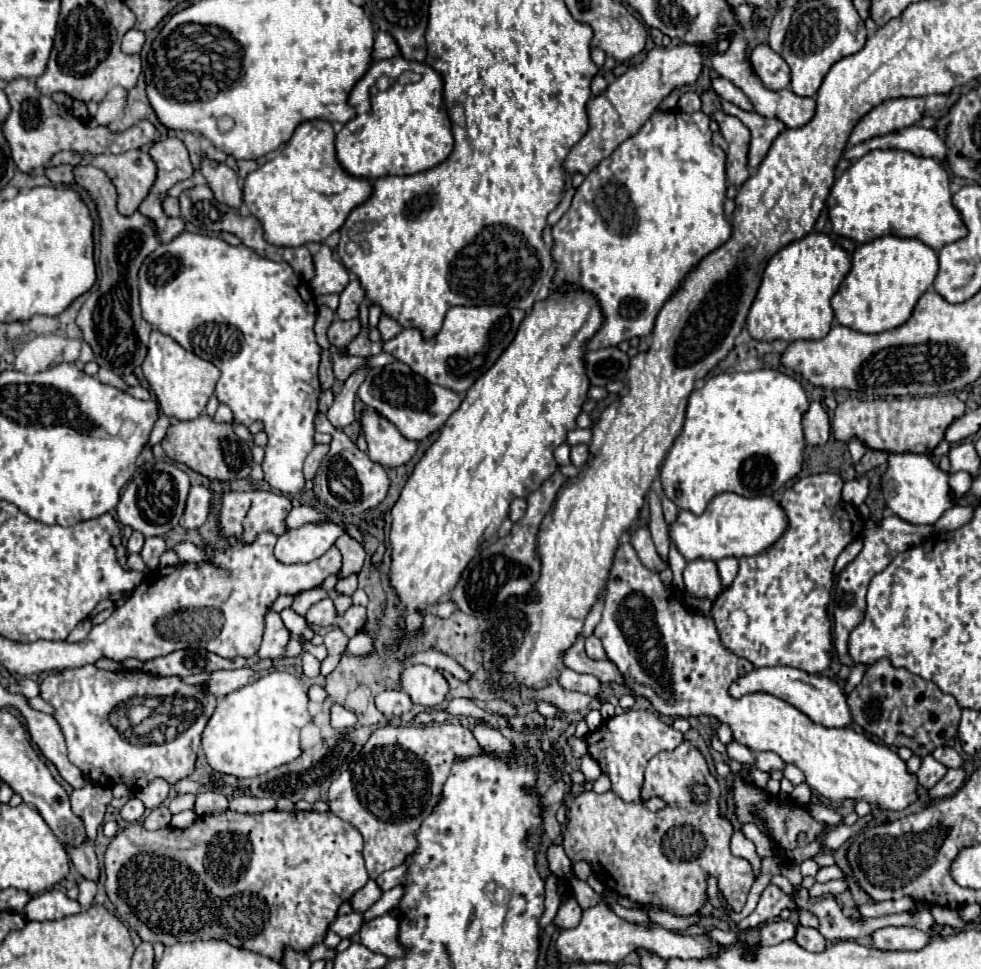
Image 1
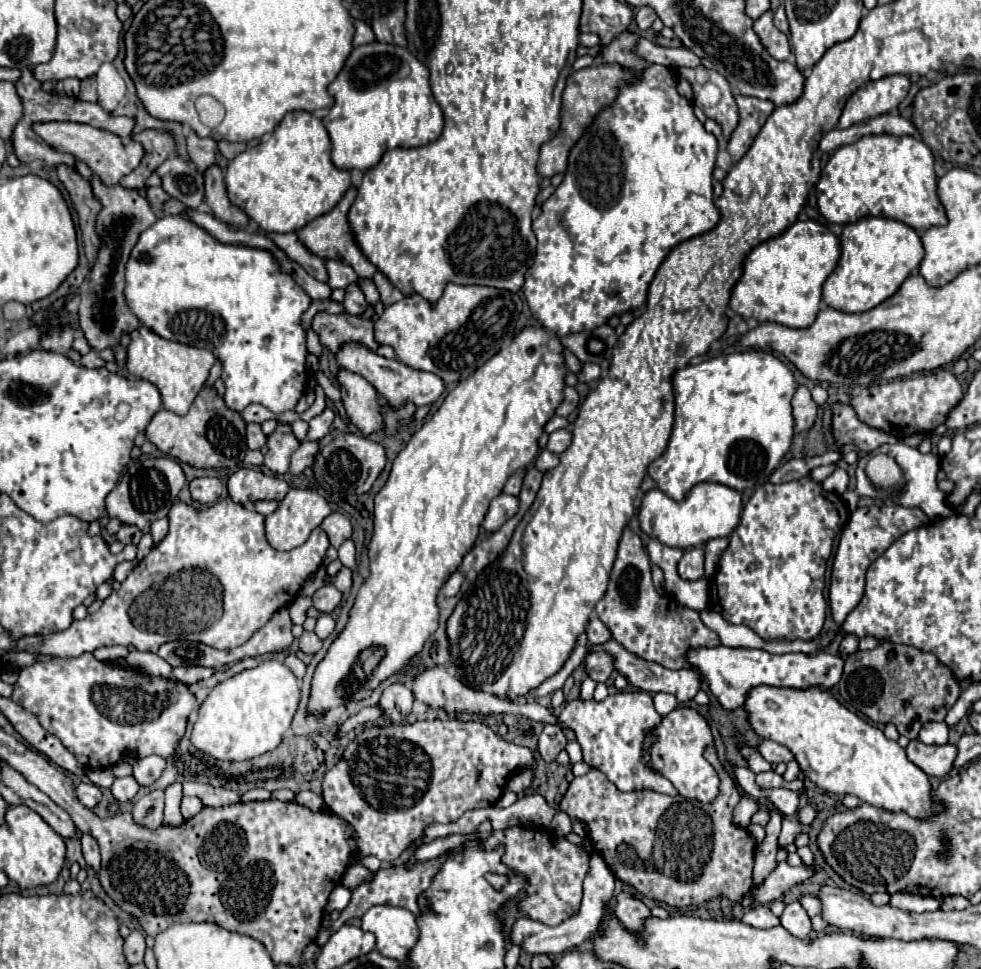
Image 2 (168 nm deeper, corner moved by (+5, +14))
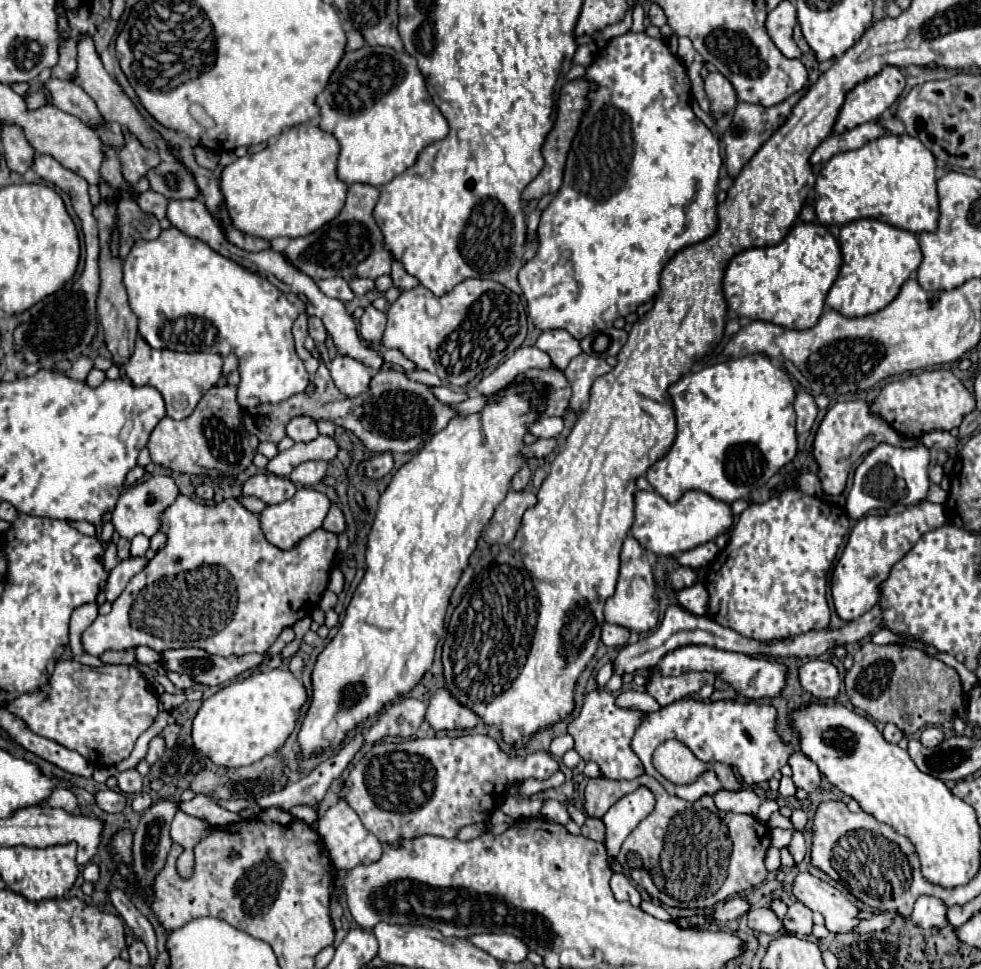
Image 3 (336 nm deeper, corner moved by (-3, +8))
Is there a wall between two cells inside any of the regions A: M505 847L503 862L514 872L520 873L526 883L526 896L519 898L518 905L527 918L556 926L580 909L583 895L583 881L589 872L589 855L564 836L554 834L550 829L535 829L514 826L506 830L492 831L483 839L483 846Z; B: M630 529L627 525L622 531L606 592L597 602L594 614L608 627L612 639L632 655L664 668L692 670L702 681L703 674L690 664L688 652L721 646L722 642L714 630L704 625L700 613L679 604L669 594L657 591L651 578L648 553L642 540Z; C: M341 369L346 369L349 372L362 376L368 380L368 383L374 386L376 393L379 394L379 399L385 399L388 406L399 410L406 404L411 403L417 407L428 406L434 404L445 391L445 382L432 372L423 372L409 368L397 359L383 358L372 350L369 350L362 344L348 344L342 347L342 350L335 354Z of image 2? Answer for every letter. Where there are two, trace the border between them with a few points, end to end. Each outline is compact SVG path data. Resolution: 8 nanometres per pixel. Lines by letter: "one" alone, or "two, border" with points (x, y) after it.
A: one
B: one
C: one

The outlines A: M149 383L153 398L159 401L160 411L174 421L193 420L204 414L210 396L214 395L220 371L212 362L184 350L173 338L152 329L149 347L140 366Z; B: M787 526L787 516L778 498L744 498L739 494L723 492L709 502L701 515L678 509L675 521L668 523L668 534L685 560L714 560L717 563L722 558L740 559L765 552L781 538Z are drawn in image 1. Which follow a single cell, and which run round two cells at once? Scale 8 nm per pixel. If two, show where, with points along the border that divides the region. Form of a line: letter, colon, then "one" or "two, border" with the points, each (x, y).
A: one
B: one

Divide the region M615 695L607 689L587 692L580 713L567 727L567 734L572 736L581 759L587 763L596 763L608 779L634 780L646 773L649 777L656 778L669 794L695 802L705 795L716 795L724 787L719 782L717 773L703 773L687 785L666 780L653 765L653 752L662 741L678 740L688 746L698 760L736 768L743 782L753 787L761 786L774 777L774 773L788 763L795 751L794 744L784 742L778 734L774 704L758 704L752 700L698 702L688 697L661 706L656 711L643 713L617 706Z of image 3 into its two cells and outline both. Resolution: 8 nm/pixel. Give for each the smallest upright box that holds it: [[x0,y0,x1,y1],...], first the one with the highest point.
[[567,689,645,780],[630,698,795,802]]

